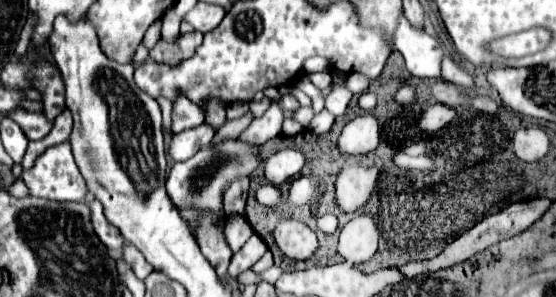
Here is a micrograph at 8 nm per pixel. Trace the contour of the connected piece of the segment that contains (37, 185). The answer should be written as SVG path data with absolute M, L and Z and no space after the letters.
M62 142L56 146L46 148L34 162L34 166L30 170L22 172L22 180L26 182L28 190L32 196L38 198L46 198L46 200L58 200L58 202L78 202L84 200L88 188L86 182L74 162L72 150L70 150L70 142Z

